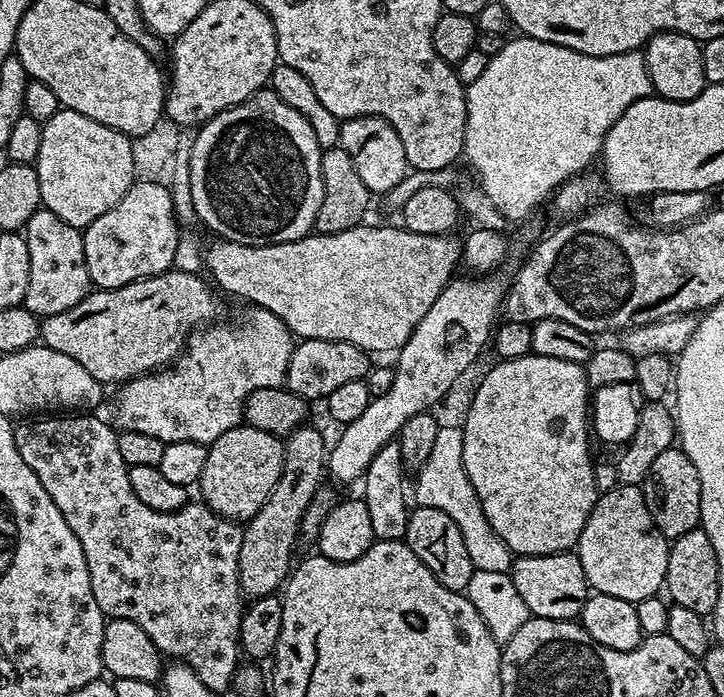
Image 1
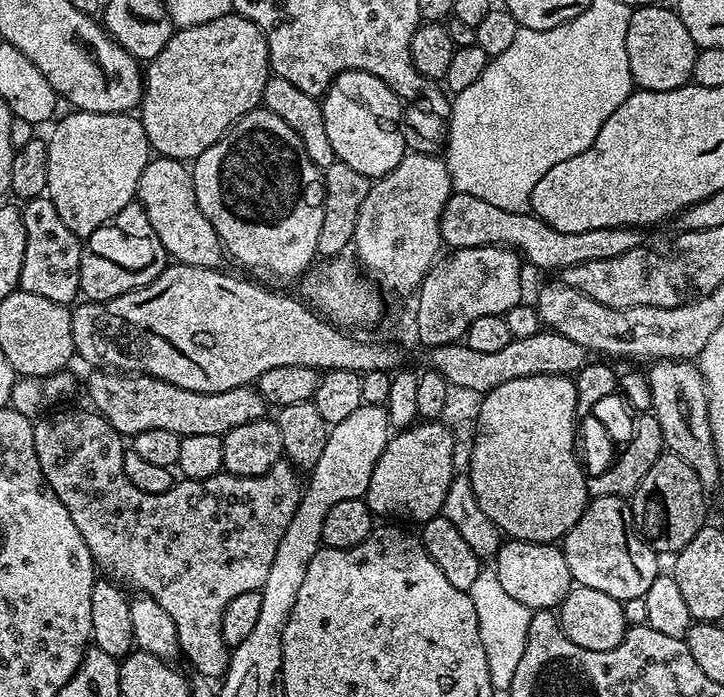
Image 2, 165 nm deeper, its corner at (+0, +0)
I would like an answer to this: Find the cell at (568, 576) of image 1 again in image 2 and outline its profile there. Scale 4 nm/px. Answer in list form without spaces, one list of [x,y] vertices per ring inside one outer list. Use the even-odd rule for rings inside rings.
[[[505,539],[494,557],[498,582],[522,606],[533,610],[556,610],[574,586],[570,566],[566,566],[563,547],[529,540]]]

